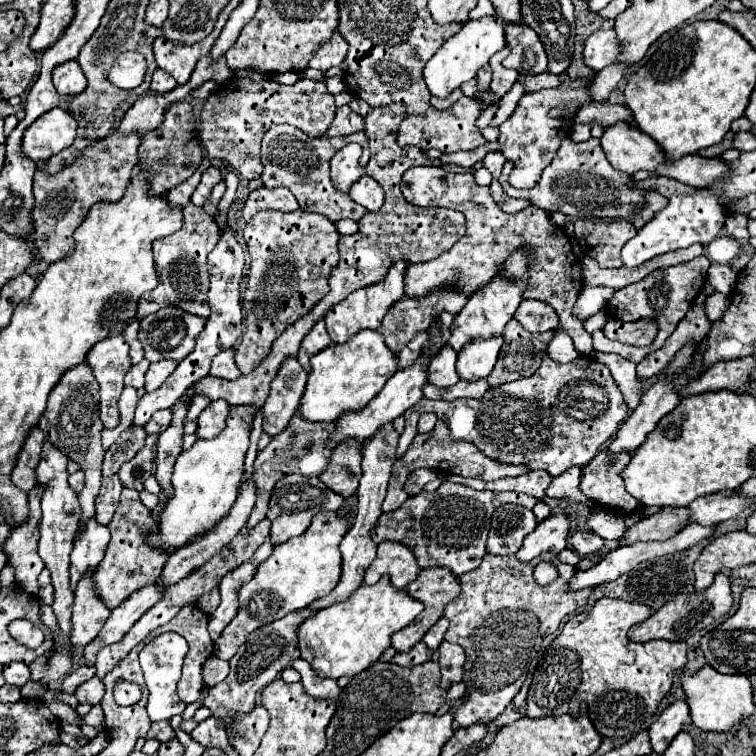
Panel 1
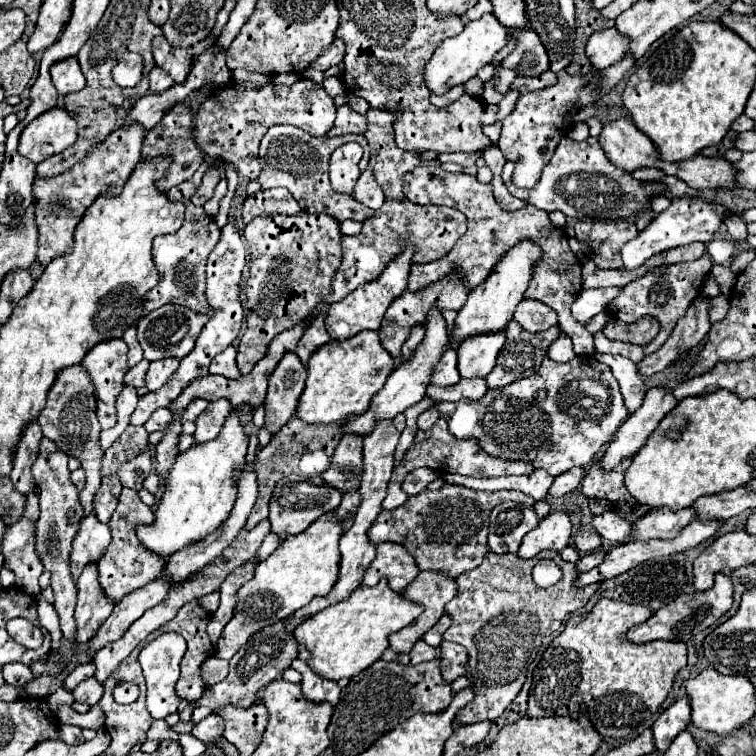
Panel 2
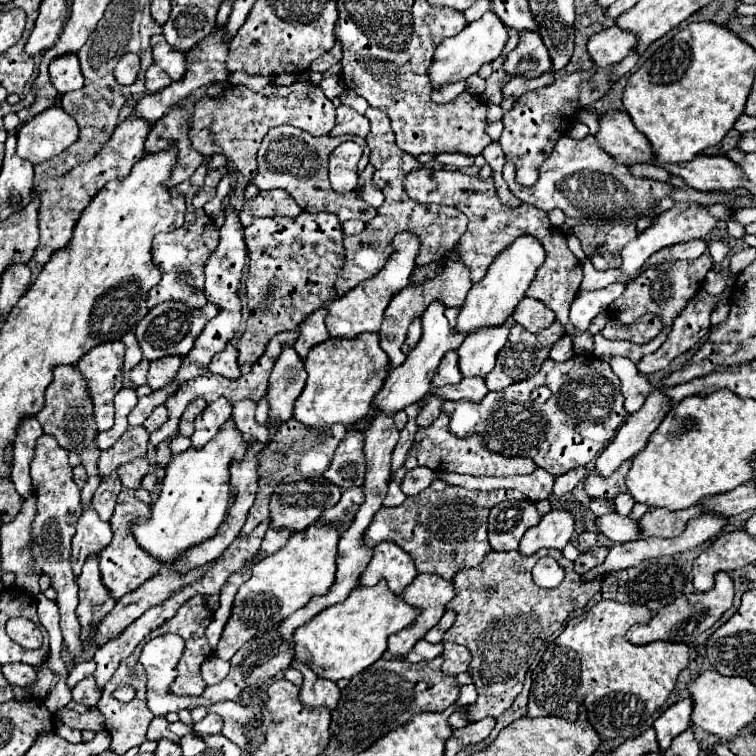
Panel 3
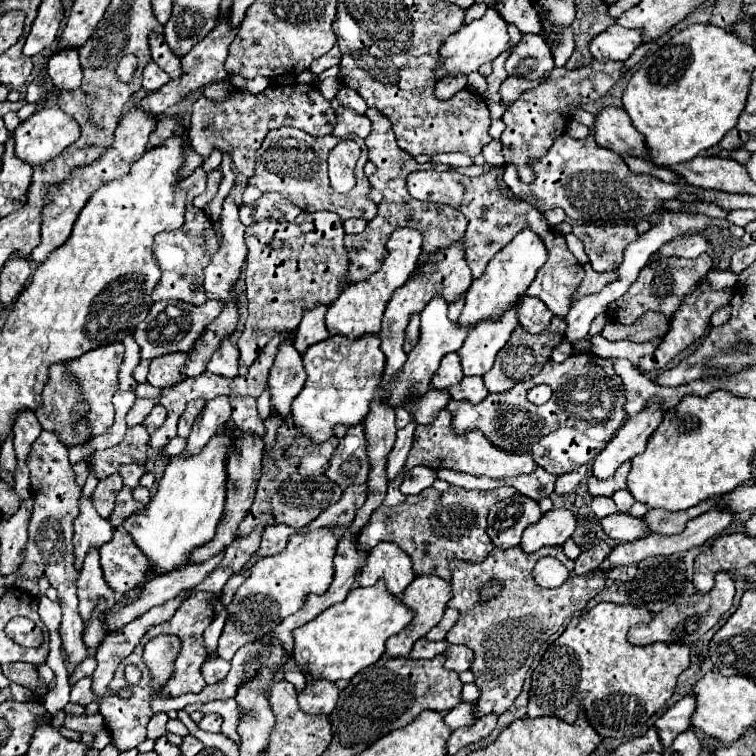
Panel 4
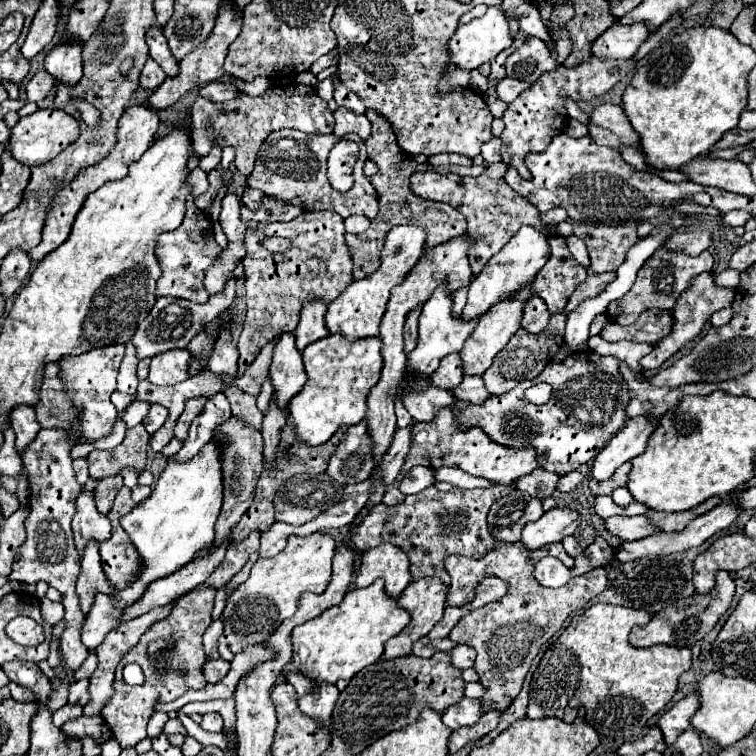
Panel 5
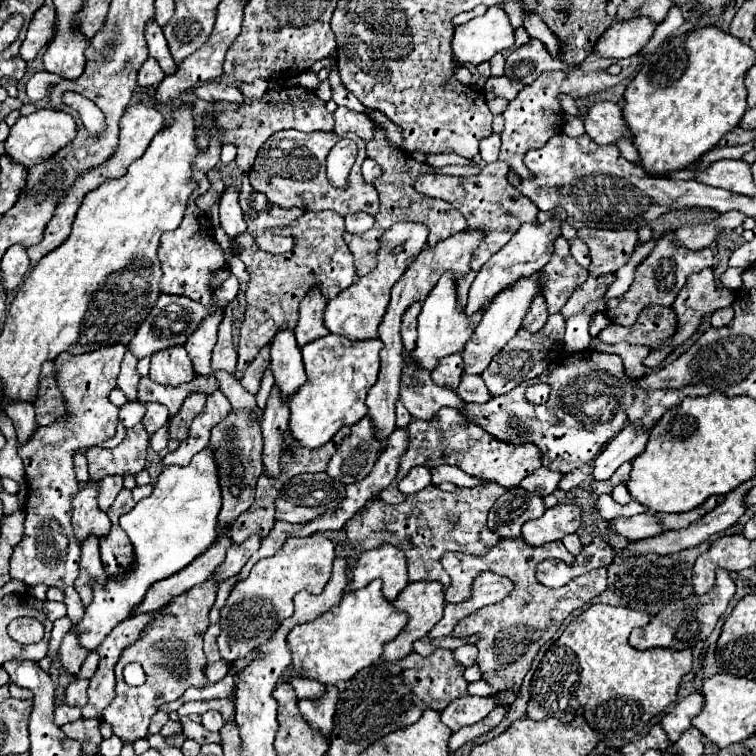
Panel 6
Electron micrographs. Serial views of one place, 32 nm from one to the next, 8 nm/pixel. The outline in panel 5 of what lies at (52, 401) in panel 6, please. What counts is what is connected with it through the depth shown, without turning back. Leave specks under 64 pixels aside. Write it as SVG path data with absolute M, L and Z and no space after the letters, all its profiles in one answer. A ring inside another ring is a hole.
M56 362L46 364L44 384L40 388L40 404L34 406L36 420L42 428L72 428L76 424L76 408L70 408L70 398L64 392L64 386L58 376L60 368ZM70 422L72 424L66 424Z

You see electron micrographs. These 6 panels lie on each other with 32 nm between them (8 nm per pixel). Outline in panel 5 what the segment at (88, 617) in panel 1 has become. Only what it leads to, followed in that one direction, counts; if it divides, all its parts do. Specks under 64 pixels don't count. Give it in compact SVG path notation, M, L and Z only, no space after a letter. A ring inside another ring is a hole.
M90 540L90 544L86 544L86 548L84 548L82 568L80 568L80 576L76 580L76 592L80 596L80 606L82 606L84 614L90 610L96 592L106 592L106 594L110 592L110 584L104 576L102 564L100 564L96 540Z

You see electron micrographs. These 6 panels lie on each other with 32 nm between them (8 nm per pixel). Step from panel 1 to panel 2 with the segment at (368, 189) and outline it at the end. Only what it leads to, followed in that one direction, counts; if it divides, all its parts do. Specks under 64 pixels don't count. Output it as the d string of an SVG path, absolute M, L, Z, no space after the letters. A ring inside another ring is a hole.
M366 168L366 170L360 174L360 178L358 178L358 182L356 182L356 188L352 190L352 196L354 196L356 200L364 202L366 206L370 206L372 210L378 210L378 208L382 206L384 194L382 194L382 188L376 186L376 182L374 182L374 178L372 178L372 168Z

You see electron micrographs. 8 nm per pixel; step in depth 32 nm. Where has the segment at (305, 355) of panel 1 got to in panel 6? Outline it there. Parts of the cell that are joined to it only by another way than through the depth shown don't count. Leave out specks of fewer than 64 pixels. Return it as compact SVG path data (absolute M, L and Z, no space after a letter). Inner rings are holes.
M318 286L312 288L310 294L300 302L300 318L298 318L298 324L294 328L298 346L304 346L304 344L308 344L320 336L330 334L322 322L322 314L324 314L326 304L328 304L328 300L320 292Z

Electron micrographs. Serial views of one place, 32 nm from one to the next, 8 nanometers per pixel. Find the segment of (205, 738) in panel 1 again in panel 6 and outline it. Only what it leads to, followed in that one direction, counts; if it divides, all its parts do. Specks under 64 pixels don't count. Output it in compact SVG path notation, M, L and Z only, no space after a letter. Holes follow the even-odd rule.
M204 712L202 714L202 726L210 732L218 732L224 724L224 718L220 716L220 712Z

